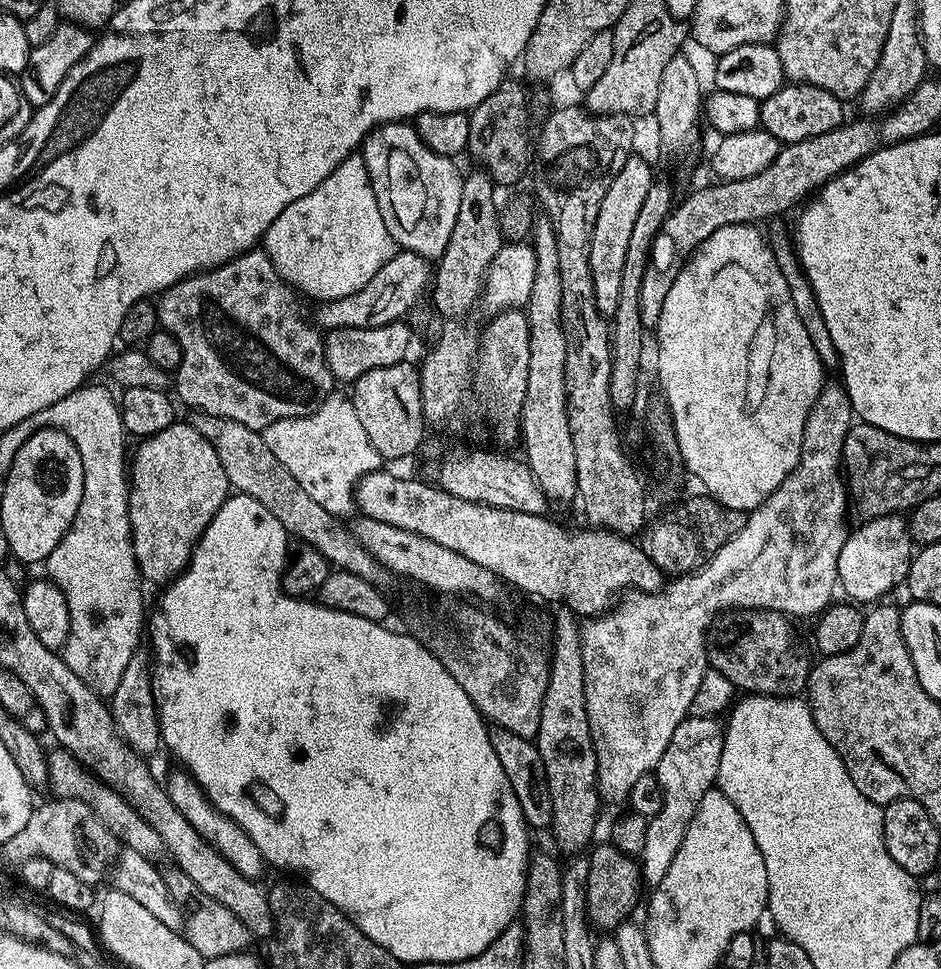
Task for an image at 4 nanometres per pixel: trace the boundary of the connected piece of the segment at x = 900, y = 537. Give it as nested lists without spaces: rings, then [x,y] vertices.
[[[895,512],[890,515],[869,517],[863,521],[857,529],[849,531],[846,542],[842,546],[842,554],[838,554],[838,584],[839,587],[850,595],[853,601],[860,600],[877,601],[884,592],[894,587],[895,584],[903,585],[908,579],[908,568],[912,564],[914,555],[914,541],[908,527],[908,519],[905,515]]]

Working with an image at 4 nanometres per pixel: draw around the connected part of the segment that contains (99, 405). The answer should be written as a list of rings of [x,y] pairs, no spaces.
[[[92,383],[40,410],[40,416],[52,416],[48,428],[65,432],[78,446],[82,458],[82,502],[78,502],[78,514],[74,514],[70,530],[50,550],[46,576],[65,596],[69,611],[66,652],[72,669],[81,674],[94,672],[112,688],[122,678],[126,662],[141,647],[144,592],[140,589],[142,577],[132,550],[128,518],[130,476],[126,471],[126,452],[124,456],[126,433],[122,414],[117,397],[112,397],[102,385]]]

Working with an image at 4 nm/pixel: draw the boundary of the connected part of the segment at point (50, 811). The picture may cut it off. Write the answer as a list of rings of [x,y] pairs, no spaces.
[[[52,798],[49,801],[41,808],[40,805],[33,807],[26,824],[8,840],[6,851],[9,858],[23,862],[41,856],[62,870],[70,870],[70,874],[78,874],[82,882],[95,885],[100,867],[108,860],[108,847],[114,844],[112,833],[92,813],[90,806],[77,800]]]

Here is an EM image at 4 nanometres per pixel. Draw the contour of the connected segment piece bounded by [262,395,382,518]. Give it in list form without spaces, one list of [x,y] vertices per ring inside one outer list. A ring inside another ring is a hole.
[[[325,395],[315,407],[305,412],[303,416],[282,418],[278,422],[266,426],[262,435],[270,454],[274,454],[274,458],[278,458],[281,466],[290,470],[290,474],[294,474],[294,482],[298,482],[298,486],[302,490],[306,490],[306,494],[310,494],[310,498],[314,498],[314,502],[318,502],[318,506],[322,506],[332,516],[344,518],[354,508],[352,489],[354,481],[365,472],[377,471],[381,467],[382,457],[378,454],[378,450],[374,450],[370,438],[366,438],[366,429],[362,426],[362,422],[358,418],[358,410],[354,410],[351,399],[347,395],[327,396]]]

